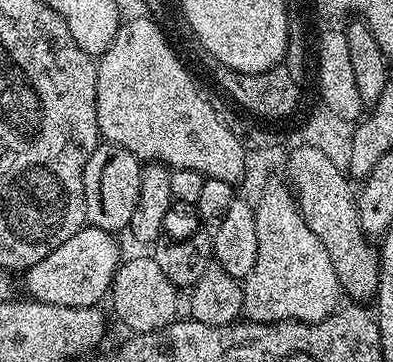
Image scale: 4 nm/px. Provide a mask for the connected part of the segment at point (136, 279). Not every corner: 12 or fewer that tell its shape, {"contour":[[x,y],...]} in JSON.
{"contour":[[153,256],[119,264],[114,313],[131,334],[179,316],[179,286]]}

